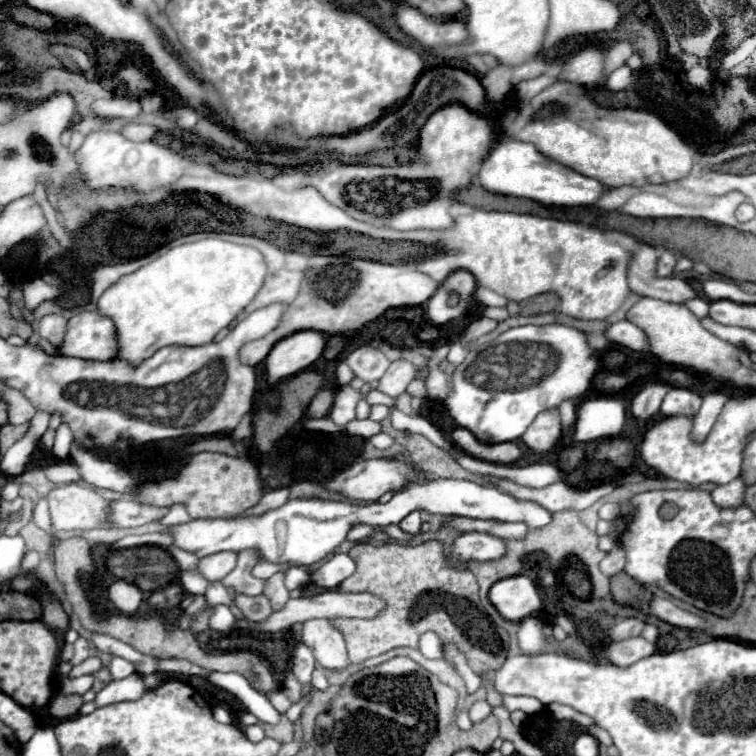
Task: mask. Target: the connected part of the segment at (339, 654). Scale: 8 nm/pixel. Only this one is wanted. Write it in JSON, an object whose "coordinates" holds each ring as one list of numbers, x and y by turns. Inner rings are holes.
{"coordinates":[[329,619,305,621,301,641,313,651,319,665,333,671,341,671,349,665,345,637]]}

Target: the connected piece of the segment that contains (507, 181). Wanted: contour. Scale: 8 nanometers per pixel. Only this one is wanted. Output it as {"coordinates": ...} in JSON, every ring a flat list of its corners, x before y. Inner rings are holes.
{"coordinates":[[501,141,497,143,489,157,483,161,479,169,479,181,487,191,525,197,539,201,543,205,563,205,563,207,579,207,579,205,593,205,605,191,605,185,597,179,585,177,575,173,573,169,559,165,547,157,541,157,533,145,525,145,521,141]]}

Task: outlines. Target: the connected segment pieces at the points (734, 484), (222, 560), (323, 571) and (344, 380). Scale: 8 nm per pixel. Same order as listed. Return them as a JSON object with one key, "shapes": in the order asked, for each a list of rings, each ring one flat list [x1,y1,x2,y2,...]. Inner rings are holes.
{"shapes":[[[733,479,727,485,717,485,711,495,713,495,715,505,719,507,737,507,737,505,743,505,741,493,745,493,745,489,747,485,741,479]],[[213,553,209,557,199,559,197,569,207,581,221,581,225,575,233,571,235,563,237,563,235,553]],[[335,553,311,575,311,581,323,589,337,589,341,581,355,573,355,563,345,553]],[[345,361,339,363,337,369,335,369,335,381,337,381,337,385,347,385,351,379,353,379,353,371,347,367]]]}

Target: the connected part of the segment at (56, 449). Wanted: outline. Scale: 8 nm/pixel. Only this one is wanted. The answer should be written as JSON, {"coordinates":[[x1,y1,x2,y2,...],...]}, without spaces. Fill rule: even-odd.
{"coordinates":[[61,423,57,427,57,435,55,435,55,445,53,445,53,455,57,459,69,459,69,451,71,451,71,441,73,435,69,431,69,427,65,423]]}

